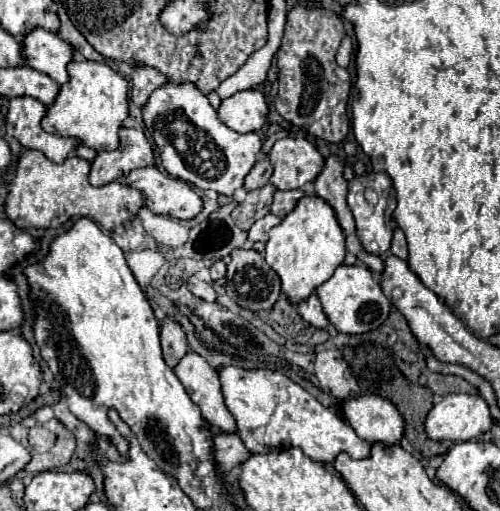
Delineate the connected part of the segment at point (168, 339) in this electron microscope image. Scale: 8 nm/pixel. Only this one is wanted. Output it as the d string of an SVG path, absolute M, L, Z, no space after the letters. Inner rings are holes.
M165 316L161 320L161 348L165 362L173 368L179 358L187 352L187 340L185 340L185 330L179 322L175 322L171 316Z

